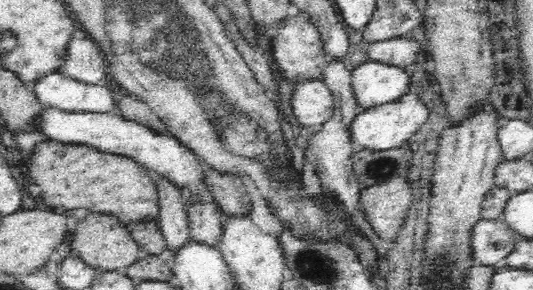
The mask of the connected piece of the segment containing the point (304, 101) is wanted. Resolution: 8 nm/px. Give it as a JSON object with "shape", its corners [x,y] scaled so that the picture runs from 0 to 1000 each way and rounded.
{"shape":[[[604,269],[557,279],[546,348],[559,424],[574,441],[608,431],[627,386],[623,317]]]}

